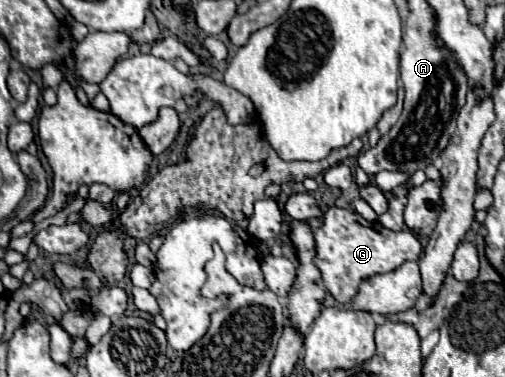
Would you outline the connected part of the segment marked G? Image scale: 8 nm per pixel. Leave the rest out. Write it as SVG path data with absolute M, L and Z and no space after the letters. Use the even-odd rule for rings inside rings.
M329 208L324 214L322 226L314 232L315 261L322 275L323 288L343 306L349 306L359 292L359 284L381 272L391 272L407 260L417 260L421 244L407 228L391 232L379 222L369 222L353 210Z

